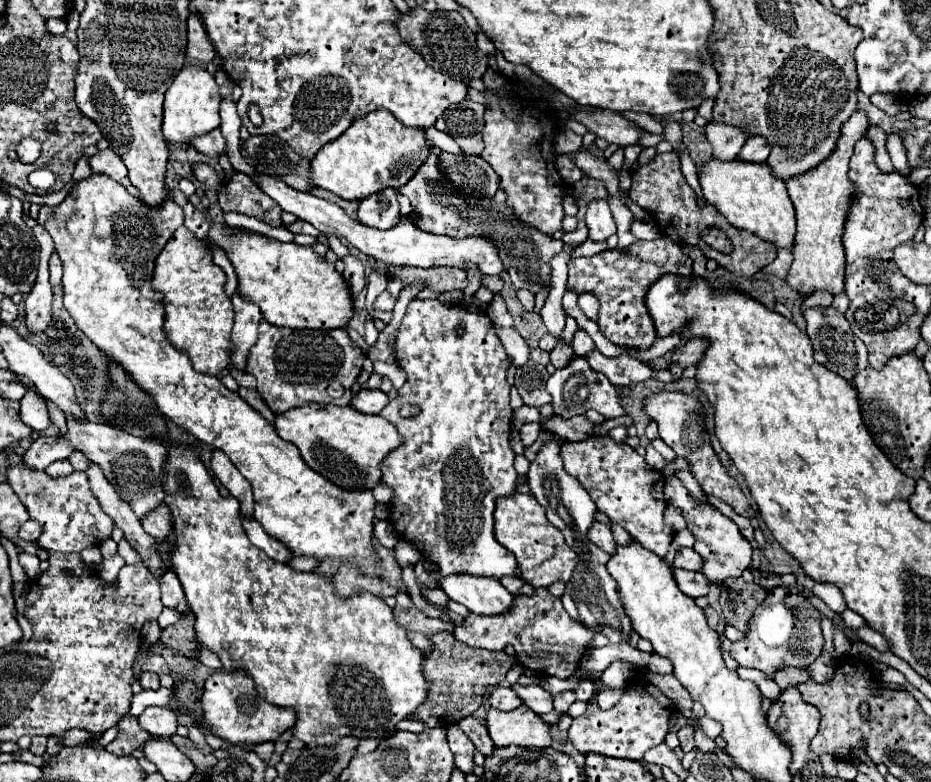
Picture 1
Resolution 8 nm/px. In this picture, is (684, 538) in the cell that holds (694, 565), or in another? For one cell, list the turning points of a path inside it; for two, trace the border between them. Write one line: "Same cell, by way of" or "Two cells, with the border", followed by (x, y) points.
Two cells, with the border (672, 566), (674, 559), (676, 558), (676, 553), (680, 549), (693, 548)

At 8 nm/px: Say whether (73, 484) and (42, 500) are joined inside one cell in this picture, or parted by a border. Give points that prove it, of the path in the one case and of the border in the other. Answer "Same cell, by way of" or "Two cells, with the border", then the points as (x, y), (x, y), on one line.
Same cell, by way of (57, 489)

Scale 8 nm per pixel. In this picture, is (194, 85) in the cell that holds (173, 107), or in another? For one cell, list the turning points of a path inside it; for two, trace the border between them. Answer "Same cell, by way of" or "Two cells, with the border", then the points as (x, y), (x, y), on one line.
Same cell, by way of (182, 98)

